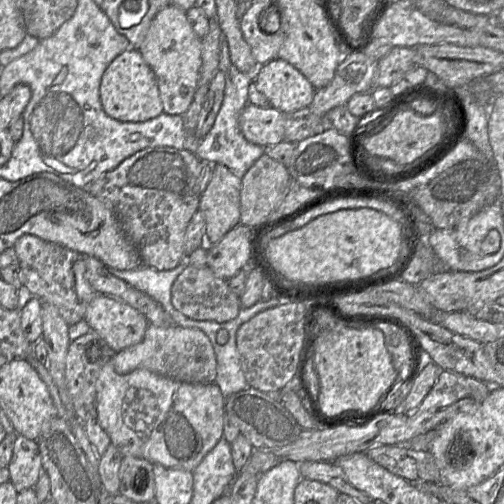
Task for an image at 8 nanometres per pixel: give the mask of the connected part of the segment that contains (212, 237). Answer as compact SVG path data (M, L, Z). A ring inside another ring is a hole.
M223 164L215 165L199 203L206 221L206 245L216 244L228 231L241 224L241 186L242 178Z

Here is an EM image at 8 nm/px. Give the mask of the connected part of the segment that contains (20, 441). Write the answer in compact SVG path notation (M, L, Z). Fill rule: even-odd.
M17 434L8 469L10 481L18 493L34 488L42 472L42 458L37 441Z

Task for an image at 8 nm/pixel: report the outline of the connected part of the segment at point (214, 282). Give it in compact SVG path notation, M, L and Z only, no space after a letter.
M187 264L172 285L171 301L175 309L191 319L218 323L233 320L241 309L240 298L231 291L228 281L216 276L208 266L195 267Z

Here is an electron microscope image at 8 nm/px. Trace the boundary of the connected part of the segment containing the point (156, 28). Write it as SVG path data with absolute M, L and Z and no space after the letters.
M172 3L155 15L145 39L138 48L155 74L163 112L167 114L183 115L193 101L200 84L201 40L193 31L186 11Z

